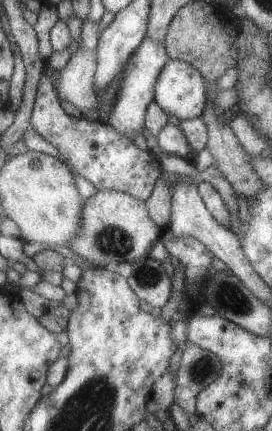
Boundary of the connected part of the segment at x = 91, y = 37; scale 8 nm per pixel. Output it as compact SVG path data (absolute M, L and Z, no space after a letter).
M83 20L78 47L60 70L54 90L61 102L67 102L77 110L96 110L98 99L93 86L95 76L95 49L101 34L98 22Z

